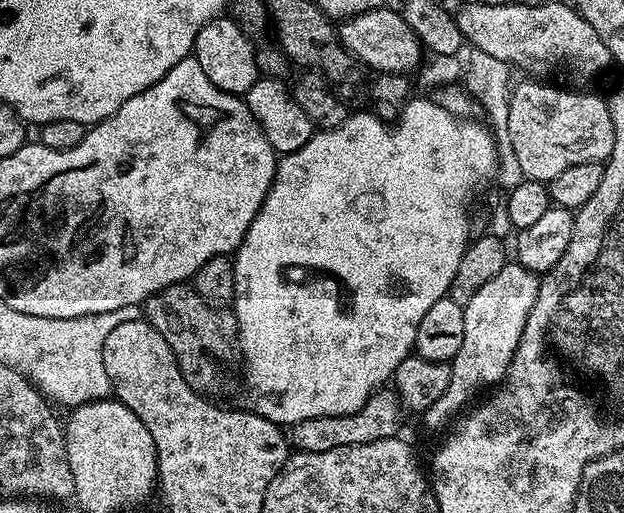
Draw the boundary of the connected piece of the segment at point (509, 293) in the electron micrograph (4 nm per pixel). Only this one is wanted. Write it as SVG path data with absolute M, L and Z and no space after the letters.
M509 260L492 280L487 280L487 284L471 296L464 306L463 345L451 363L451 384L447 384L447 392L443 392L423 415L423 421L431 429L444 431L444 426L449 421L450 425L478 397L480 390L488 391L504 379L515 348L519 348L523 328L527 328L527 316L531 316L531 308L535 308L535 296L539 296L540 287L539 275L523 268L520 262Z

